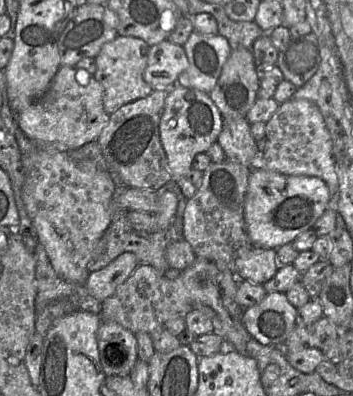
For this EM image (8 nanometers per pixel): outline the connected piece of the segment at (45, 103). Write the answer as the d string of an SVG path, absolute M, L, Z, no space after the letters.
M61 66L48 90L17 116L17 126L38 146L70 151L97 140L110 115L104 109L104 88L93 75L83 75L75 67Z

